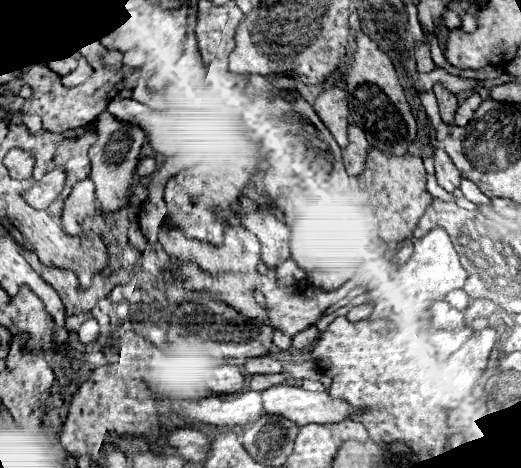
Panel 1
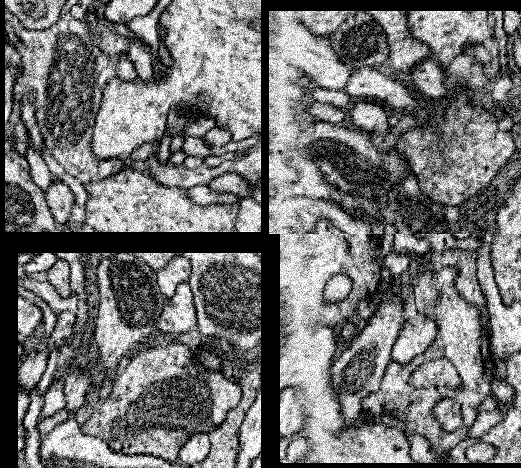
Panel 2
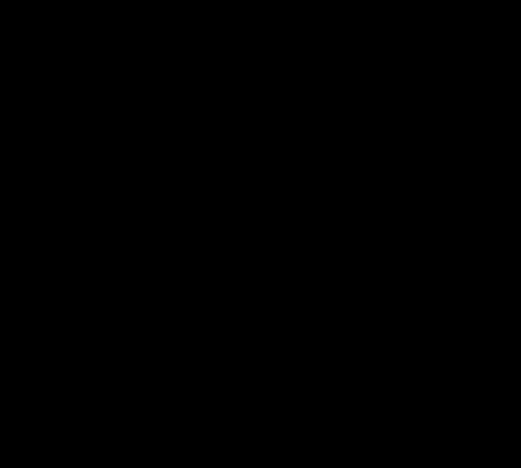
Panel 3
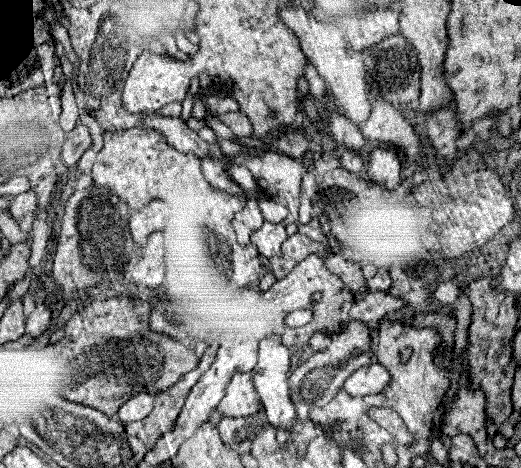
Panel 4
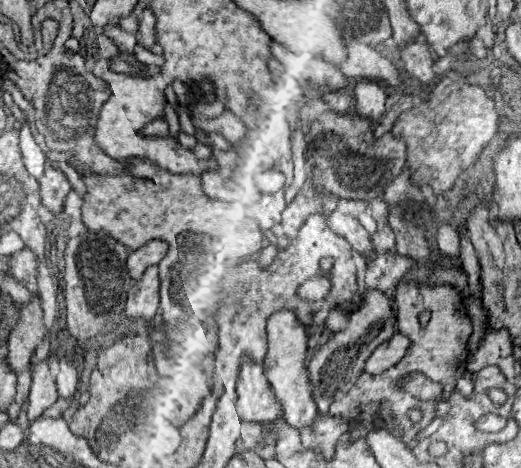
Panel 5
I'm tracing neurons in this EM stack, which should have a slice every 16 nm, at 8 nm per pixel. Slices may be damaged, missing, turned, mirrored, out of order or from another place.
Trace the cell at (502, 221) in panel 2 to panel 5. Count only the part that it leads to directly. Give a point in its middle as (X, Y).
(518, 195)

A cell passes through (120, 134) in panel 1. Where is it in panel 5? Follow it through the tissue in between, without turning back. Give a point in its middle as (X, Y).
(337, 366)

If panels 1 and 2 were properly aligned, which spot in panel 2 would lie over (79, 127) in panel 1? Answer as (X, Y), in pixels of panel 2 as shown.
(377, 423)

